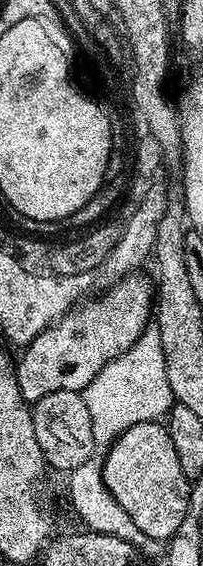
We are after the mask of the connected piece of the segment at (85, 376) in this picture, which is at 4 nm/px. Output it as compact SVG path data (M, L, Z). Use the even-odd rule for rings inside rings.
M140 272L127 274L124 278L109 286L107 290L89 297L75 305L67 314L62 315L53 326L47 326L33 342L23 347L21 358L16 362L16 379L18 388L24 393L24 400L35 404L44 396L60 389L77 390L82 392L122 352L129 350L142 336L144 330L149 329L154 318L154 282L150 277L143 278Z

